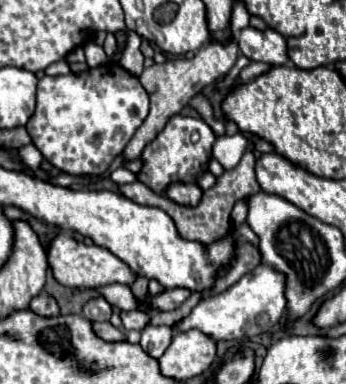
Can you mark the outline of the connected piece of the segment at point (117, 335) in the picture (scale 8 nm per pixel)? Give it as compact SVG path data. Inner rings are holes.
M105 321L105 323L93 323L93 329L105 341L125 341L127 339L127 333L117 329L117 327L113 327L109 321Z

